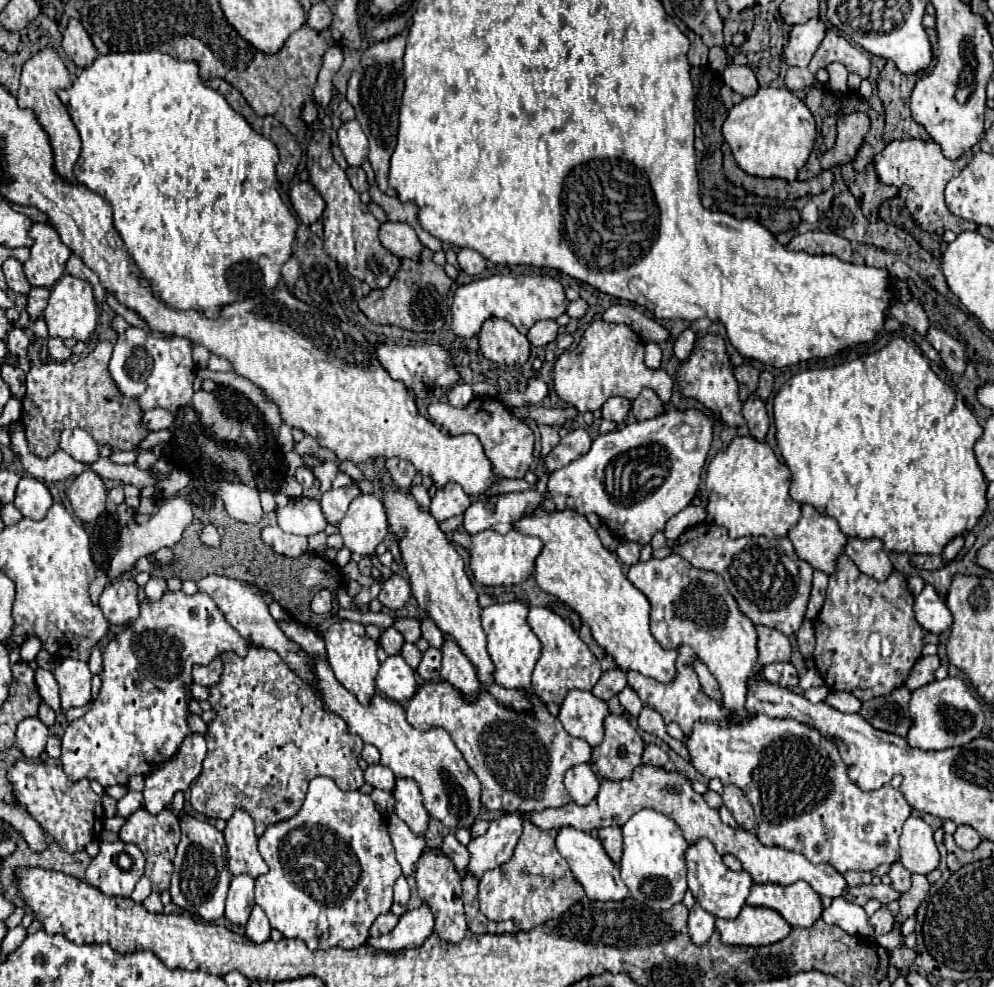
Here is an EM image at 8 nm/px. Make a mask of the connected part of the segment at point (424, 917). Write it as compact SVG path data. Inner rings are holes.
M423 903L419 909L403 913L399 925L381 937L369 937L367 945L377 951L403 951L409 947L419 947L433 933L433 913Z

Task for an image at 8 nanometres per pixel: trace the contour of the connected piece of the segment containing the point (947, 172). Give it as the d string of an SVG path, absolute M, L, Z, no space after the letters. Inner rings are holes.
M901 139L889 143L881 153L875 155L875 173L881 183L895 185L899 189L899 197L905 201L913 219L929 233L943 235L947 229L953 233L963 233L967 229L967 221L951 215L945 205L945 185L949 179L961 173L961 169L972 158L972 151L964 153L961 159L951 161L941 153L941 147L935 141L919 141L919 139Z

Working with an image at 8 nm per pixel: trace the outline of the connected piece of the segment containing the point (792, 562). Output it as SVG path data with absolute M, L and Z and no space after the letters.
M701 523L679 535L673 541L673 551L687 559L693 567L719 573L725 579L731 595L737 599L741 611L753 623L775 627L787 637L799 631L805 617L805 607L811 593L811 579L815 569L807 561L797 557L795 547L787 537L731 539L725 527Z

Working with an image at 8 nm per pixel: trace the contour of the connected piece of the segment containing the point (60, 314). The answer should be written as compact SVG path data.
M63 275L51 289L49 305L45 309L45 323L49 327L49 337L61 337L65 341L71 341L71 339L87 341L95 331L97 319L99 319L99 313L95 307L91 285L73 275Z

